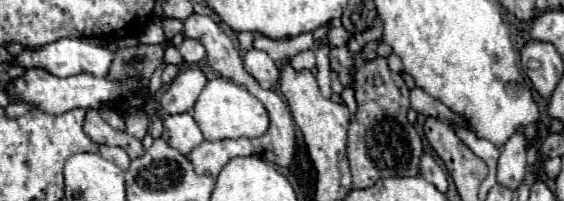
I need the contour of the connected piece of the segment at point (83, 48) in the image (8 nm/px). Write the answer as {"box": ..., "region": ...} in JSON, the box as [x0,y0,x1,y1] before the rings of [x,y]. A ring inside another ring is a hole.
{"box":[17,38,113,78],"region":[[[63,38],[35,50],[21,52],[17,62],[25,68],[45,68],[55,76],[75,76],[87,72],[103,78],[113,62],[113,52],[103,46],[85,44],[77,38]]]}

